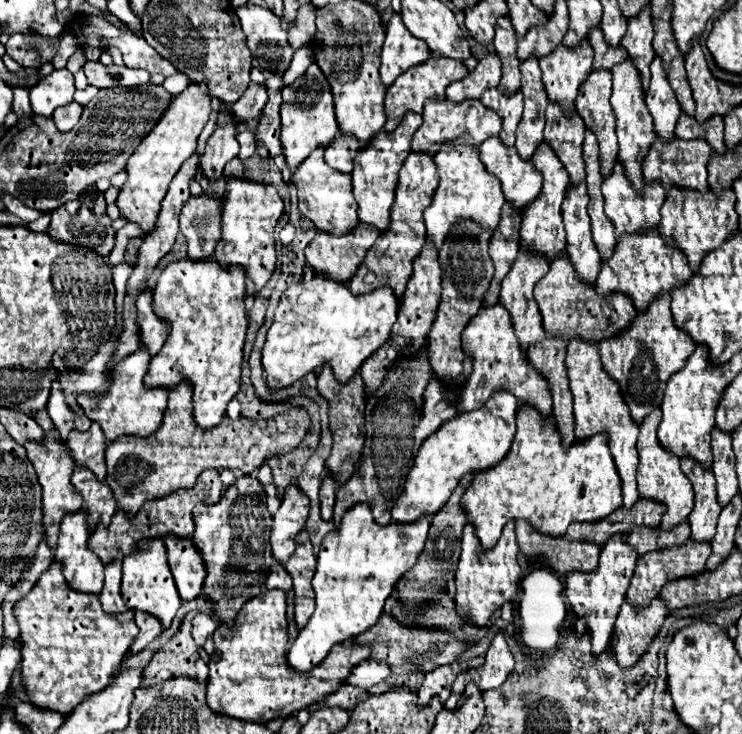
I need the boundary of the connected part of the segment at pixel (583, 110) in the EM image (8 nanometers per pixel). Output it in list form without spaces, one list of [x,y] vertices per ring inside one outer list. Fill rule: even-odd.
[[[597,68],[591,70],[589,78],[583,82],[583,88],[579,88],[579,96],[575,98],[575,110],[579,112],[579,116],[585,120],[585,126],[591,128],[597,134],[599,140],[599,158],[601,158],[601,170],[603,176],[607,176],[607,172],[611,172],[611,166],[617,158],[617,136],[615,136],[615,114],[611,112],[611,72]]]

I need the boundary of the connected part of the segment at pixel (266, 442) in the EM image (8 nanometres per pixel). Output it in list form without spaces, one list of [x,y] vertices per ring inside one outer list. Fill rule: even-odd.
[[[183,380],[183,384],[171,388],[163,424],[151,436],[147,436],[147,440],[123,436],[123,440],[115,440],[115,444],[107,446],[105,482],[111,486],[117,506],[133,516],[139,512],[145,500],[163,498],[179,488],[193,488],[199,472],[205,468],[239,468],[243,474],[251,474],[269,456],[285,454],[299,446],[309,426],[309,412],[301,406],[295,406],[295,414],[285,412],[271,420],[251,420],[245,416],[231,420],[225,416],[215,428],[203,430],[193,422],[193,392]]]

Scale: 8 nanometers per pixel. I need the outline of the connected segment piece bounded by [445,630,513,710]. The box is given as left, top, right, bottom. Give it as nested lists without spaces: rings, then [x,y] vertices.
[[[497,630],[495,638],[491,640],[491,646],[487,650],[485,664],[479,666],[479,668],[471,668],[467,672],[461,672],[455,678],[455,684],[451,688],[451,696],[445,702],[445,706],[453,710],[457,706],[459,696],[463,694],[465,686],[471,680],[475,684],[479,684],[479,688],[485,692],[485,690],[491,690],[491,688],[499,688],[505,682],[505,678],[509,676],[511,670],[513,670],[513,654],[511,654],[511,650],[509,650],[509,646],[505,642],[503,630]]]

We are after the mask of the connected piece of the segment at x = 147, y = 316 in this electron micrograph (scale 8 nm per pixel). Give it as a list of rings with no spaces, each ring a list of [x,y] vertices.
[[[145,288],[145,292],[139,294],[139,298],[137,298],[137,322],[141,328],[141,342],[149,348],[151,356],[155,356],[161,350],[163,342],[167,340],[169,324],[163,318],[153,316],[151,296],[153,296],[151,288]]]

